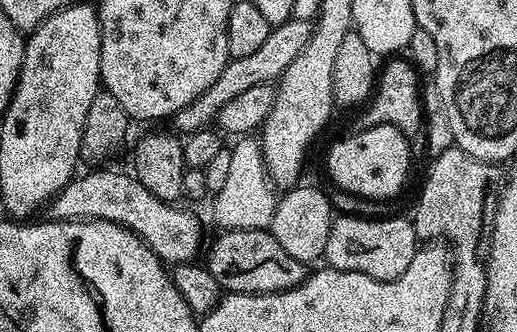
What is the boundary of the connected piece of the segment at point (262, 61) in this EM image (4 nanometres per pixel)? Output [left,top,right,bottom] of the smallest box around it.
[174,18,312,136]

